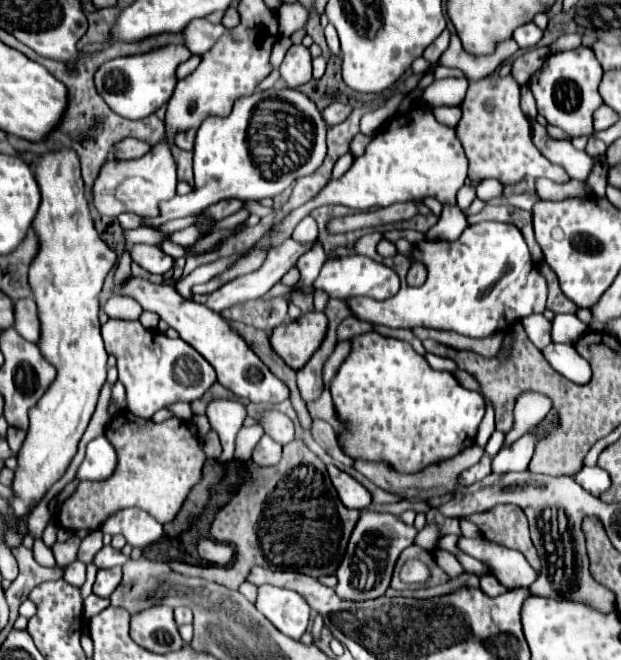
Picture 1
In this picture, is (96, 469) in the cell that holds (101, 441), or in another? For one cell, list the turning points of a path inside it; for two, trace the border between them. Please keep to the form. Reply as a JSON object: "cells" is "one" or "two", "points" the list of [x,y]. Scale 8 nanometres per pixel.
{"cells":"one","points":[[102,455]]}

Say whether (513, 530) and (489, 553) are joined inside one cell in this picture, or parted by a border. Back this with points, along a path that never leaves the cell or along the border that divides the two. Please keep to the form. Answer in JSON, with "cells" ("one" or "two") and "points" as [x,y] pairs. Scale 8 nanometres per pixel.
{"cells":"two","points":[[482,536],[486,540],[490,540],[490,542],[521,552],[528,561],[528,564],[537,572],[537,575]]}

